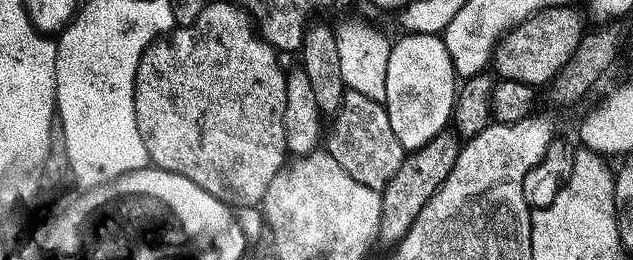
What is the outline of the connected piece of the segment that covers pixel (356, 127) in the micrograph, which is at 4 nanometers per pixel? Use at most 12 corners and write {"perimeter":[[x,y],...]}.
{"perimeter":[[348,90],[326,151],[383,193],[406,155],[385,105]]}

